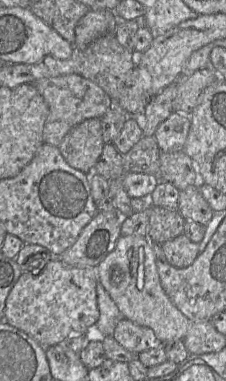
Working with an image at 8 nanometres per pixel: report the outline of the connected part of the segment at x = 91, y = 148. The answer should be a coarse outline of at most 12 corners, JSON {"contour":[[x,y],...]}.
{"contour":[[100,118],[72,128],[58,148],[90,175],[104,144]]}

